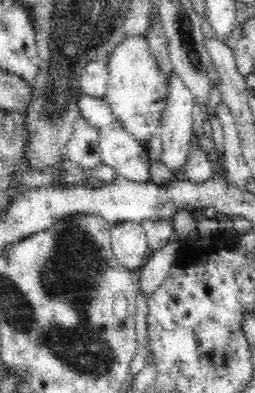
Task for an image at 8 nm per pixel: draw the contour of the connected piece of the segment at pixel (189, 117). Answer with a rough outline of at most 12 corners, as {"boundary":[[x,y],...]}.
{"boundary":[[173,72],[158,160],[183,170],[193,130],[190,88]]}

